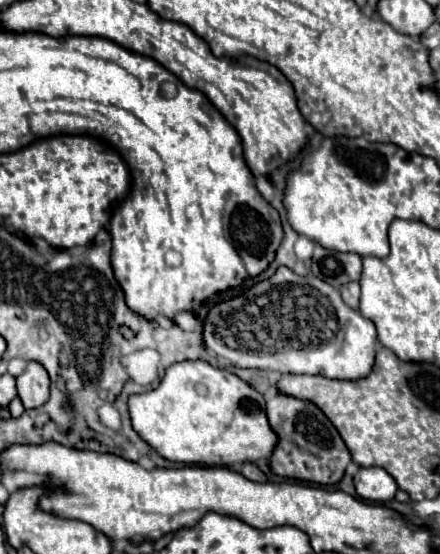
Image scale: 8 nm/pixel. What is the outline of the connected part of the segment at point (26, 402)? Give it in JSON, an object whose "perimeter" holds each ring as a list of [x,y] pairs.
{"perimeter":[[[27,363],[23,375],[17,377],[17,395],[25,409],[37,409],[49,399],[49,375],[43,365]]]}

